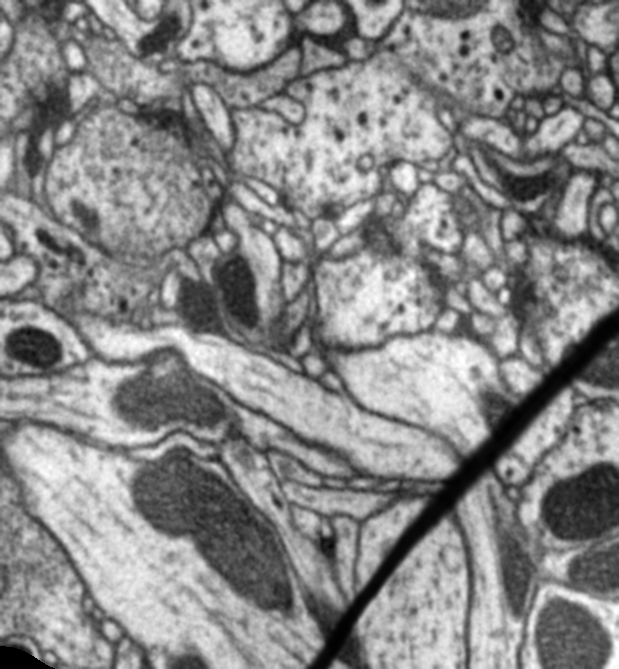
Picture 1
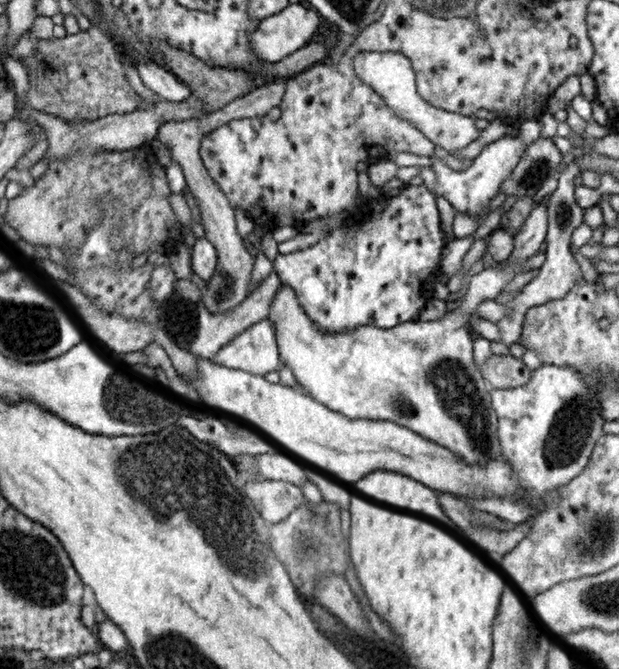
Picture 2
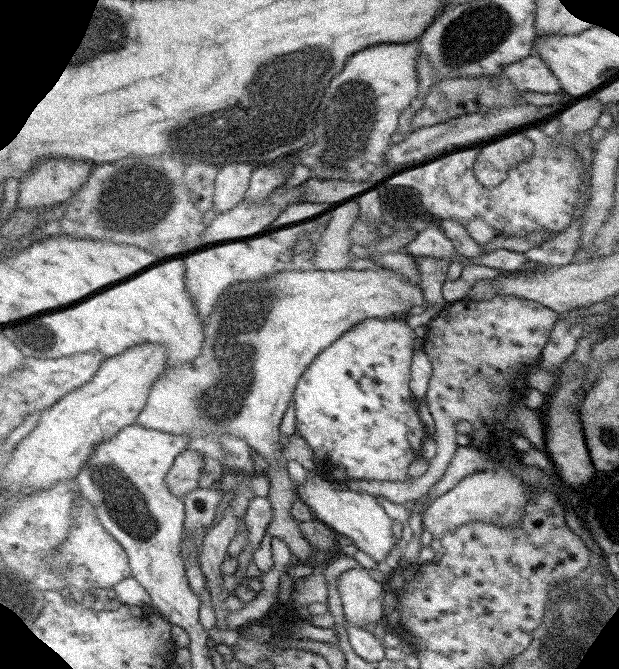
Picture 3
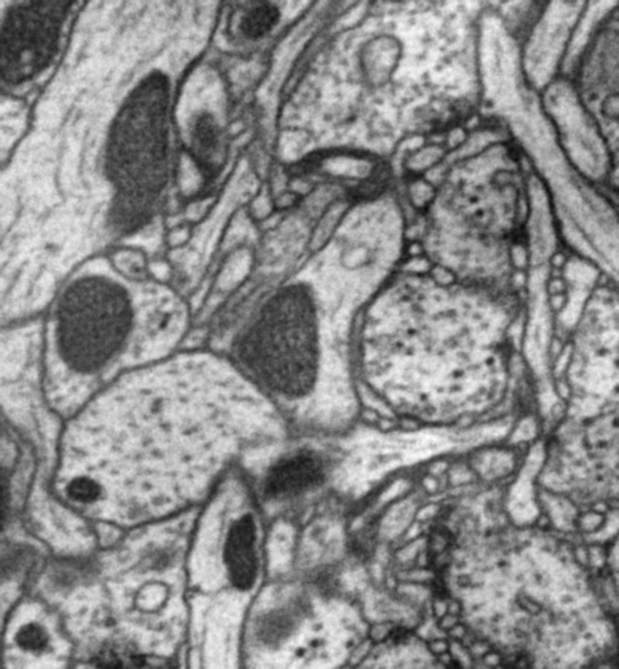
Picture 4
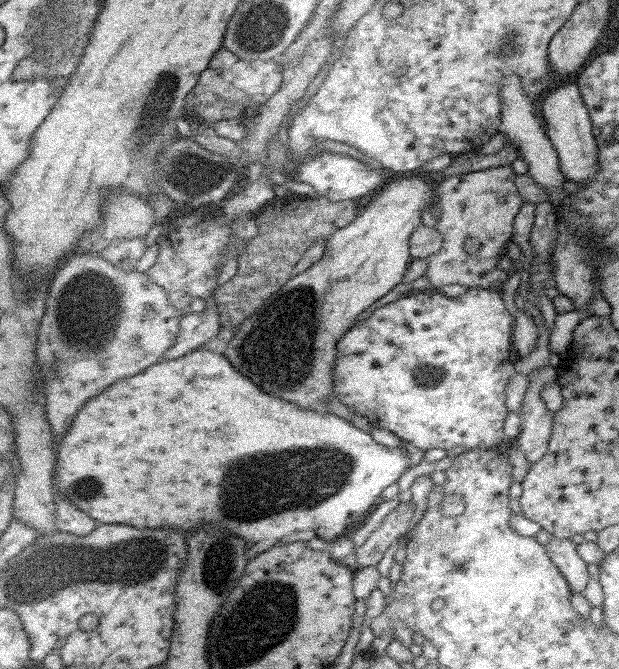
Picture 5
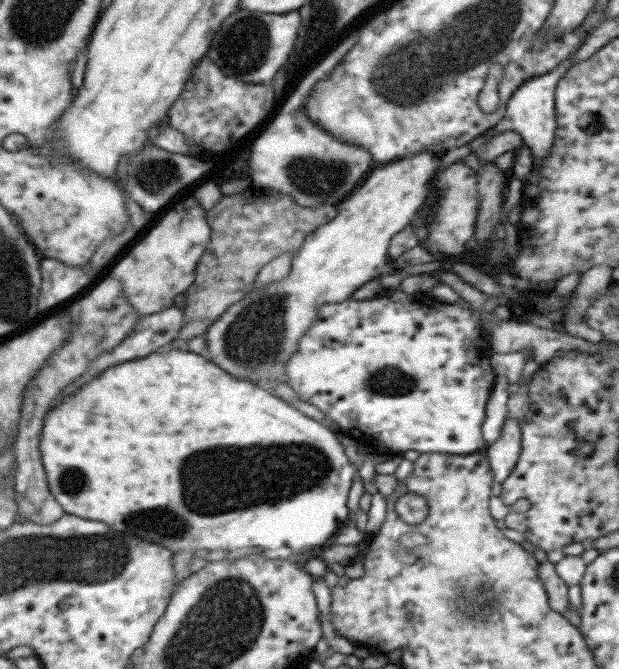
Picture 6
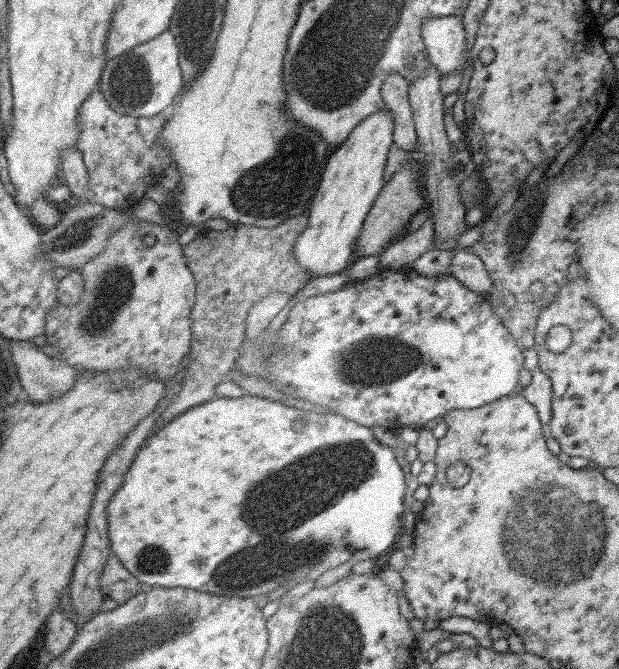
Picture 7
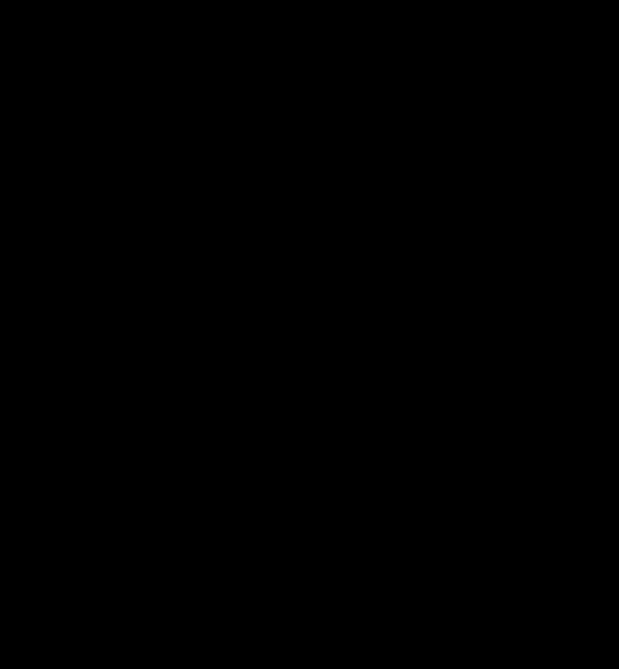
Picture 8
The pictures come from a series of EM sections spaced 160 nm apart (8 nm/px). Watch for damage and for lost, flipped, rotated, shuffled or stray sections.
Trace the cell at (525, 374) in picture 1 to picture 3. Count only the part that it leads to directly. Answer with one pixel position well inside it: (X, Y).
(184, 476)

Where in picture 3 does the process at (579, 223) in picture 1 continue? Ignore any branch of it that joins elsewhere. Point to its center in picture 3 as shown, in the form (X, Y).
(262, 339)

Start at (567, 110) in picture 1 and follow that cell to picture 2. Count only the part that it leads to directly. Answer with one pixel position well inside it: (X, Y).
(471, 191)

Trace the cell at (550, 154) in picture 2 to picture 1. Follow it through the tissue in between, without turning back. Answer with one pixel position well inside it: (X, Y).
(528, 184)

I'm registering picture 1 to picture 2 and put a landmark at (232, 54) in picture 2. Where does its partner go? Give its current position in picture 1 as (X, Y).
(249, 44)

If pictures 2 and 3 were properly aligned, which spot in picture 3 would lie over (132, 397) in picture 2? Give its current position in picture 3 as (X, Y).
(352, 111)

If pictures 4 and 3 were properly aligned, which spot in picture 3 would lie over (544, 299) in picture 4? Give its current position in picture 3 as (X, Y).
(482, 454)

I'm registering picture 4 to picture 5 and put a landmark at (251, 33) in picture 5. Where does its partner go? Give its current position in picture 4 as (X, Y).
(237, 28)

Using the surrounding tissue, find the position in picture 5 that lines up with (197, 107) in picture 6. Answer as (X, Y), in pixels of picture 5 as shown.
(202, 93)

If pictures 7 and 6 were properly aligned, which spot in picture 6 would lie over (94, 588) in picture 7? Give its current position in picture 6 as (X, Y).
(16, 494)

